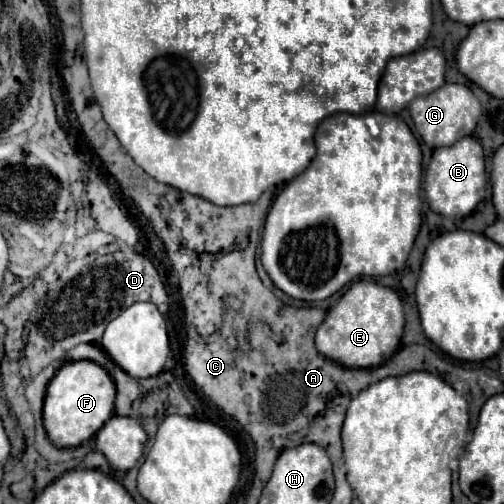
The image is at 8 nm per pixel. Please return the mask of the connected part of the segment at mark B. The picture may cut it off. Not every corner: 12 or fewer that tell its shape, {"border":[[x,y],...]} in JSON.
{"border":[[482,145],[434,149],[424,175],[430,209],[472,214],[486,191]]}

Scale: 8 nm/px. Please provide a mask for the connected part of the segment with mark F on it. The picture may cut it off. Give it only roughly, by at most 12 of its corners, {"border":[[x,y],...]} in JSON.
{"border":[[68,361],[44,399],[56,447],[78,447],[114,415],[116,385]]}

